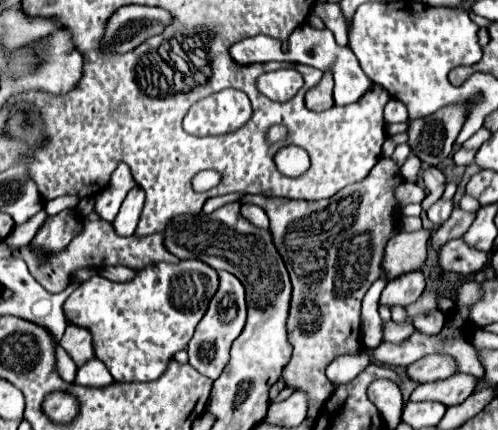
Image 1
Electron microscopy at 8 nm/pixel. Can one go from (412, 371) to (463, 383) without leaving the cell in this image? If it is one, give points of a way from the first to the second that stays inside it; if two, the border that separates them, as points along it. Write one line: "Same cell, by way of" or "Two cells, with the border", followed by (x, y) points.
Two cells, with the border (419, 384), (444, 380), (447, 379), (449, 376), (452, 376), (453, 374), (457, 373)

